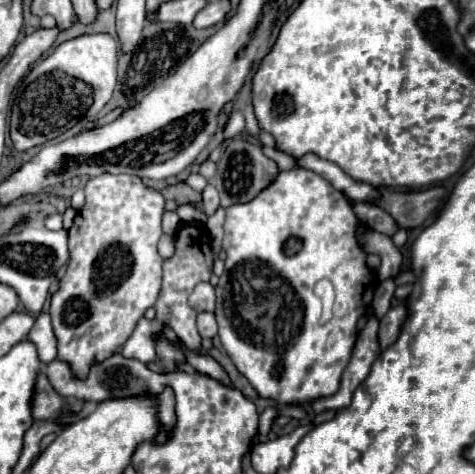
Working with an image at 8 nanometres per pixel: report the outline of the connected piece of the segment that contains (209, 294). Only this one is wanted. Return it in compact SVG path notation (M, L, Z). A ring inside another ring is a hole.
M209 282L197 284L195 290L193 290L191 296L189 296L189 304L191 304L197 312L203 312L203 310L213 312L213 310L215 310L215 288L213 288Z

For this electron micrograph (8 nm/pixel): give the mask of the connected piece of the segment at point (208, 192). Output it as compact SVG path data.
M209 182L203 190L203 212L207 216L211 216L211 212L215 212L215 208L219 206L219 192L215 190L215 186Z

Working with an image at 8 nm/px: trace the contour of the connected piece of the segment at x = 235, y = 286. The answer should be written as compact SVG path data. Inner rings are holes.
M293 168L293 170L281 170L277 174L277 178L265 188L261 190L251 202L247 204L233 204L229 206L225 216L225 238L223 238L223 248L227 252L225 258L225 272L219 278L217 284L217 324L219 324L219 338L223 348L227 350L229 358L233 360L233 364L237 366L237 370L253 384L253 388L257 390L259 396L263 398L273 398L279 404L293 404L293 402L311 402L319 396L331 396L339 390L339 380L343 370L347 368L351 354L353 354L353 346L357 340L357 324L359 320L365 316L367 308L371 306L375 288L377 288L377 276L375 272L367 266L367 252L361 248L361 244L357 242L359 236L359 228L363 226L363 222L359 220L359 216L353 212L351 202L343 196L343 192L335 190L329 180L325 180L323 176L319 176L317 172L311 172L307 168ZM319 280L329 280L335 288L335 306L333 306L333 318L327 324L321 324L321 300L319 296L315 296L313 288Z

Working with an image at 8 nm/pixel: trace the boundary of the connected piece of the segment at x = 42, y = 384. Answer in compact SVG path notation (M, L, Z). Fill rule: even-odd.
M39 372L35 382L35 394L31 400L31 414L35 420L55 420L61 414L63 398L49 384L45 372Z

